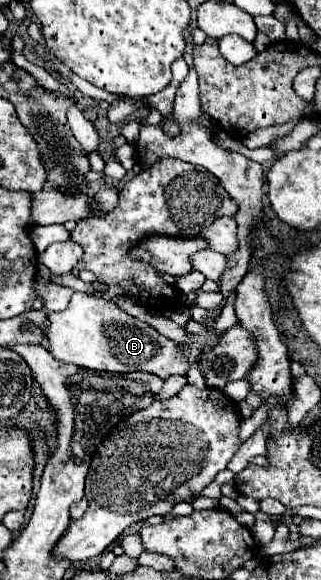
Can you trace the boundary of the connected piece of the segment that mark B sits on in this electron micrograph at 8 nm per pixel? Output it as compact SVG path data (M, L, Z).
M75 292L67 310L49 314L49 352L67 364L75 364L89 370L107 372L133 372L147 370L167 380L173 374L185 374L189 370L187 354L179 344L161 336L149 324L119 310L115 302L107 302L97 296L85 296Z

